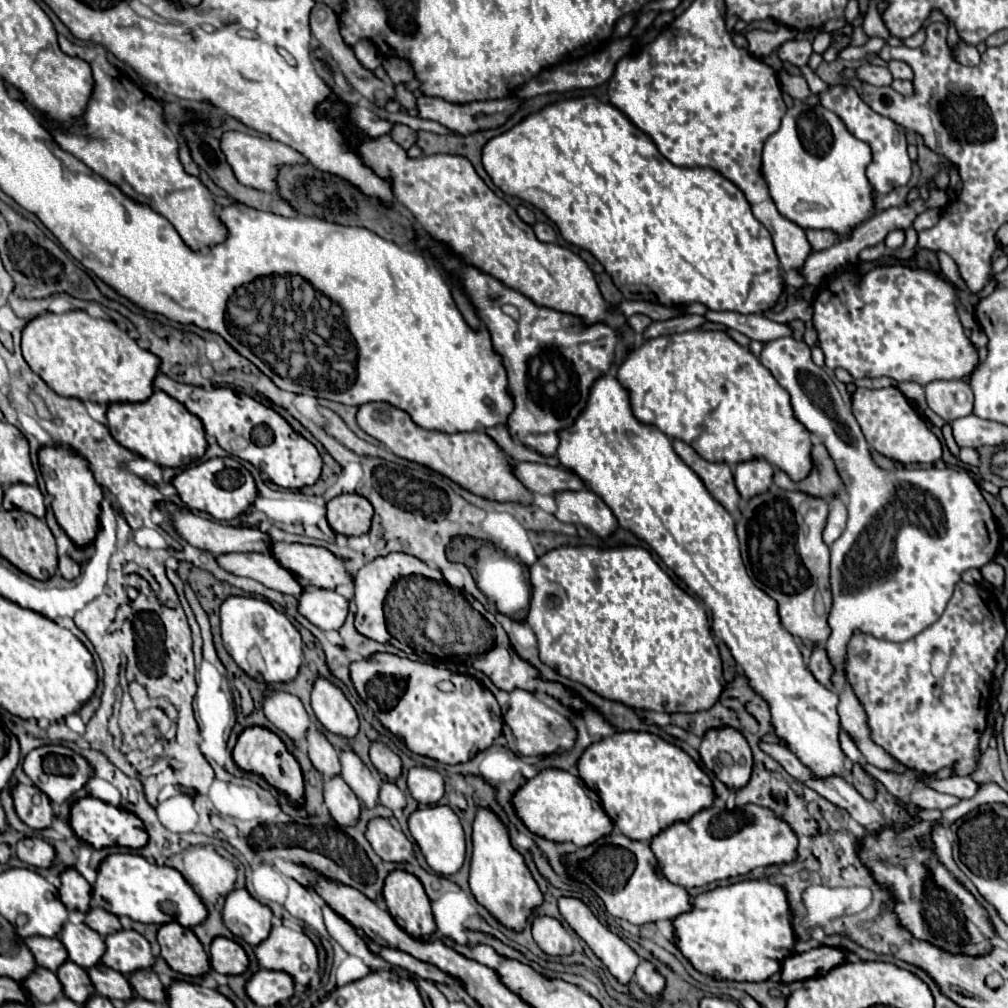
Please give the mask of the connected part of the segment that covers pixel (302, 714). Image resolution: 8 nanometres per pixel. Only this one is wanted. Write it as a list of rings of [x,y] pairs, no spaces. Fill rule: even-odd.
[[[276,691],[264,701],[264,713],[278,731],[286,733],[292,739],[294,745],[300,745],[306,739],[310,719],[298,697]]]

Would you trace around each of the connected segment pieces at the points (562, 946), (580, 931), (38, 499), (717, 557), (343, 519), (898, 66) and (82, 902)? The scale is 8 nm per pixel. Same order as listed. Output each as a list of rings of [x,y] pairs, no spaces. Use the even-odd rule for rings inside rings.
[[[536,917],[532,923],[532,935],[538,947],[552,957],[560,955],[572,955],[574,953],[574,943],[568,931],[562,927],[560,921],[552,917]]]
[[[562,897],[562,899],[558,901],[558,907],[560,907],[560,913],[562,913],[564,921],[566,921],[566,923],[576,931],[576,935],[594,951],[594,955],[602,961],[602,965],[606,967],[606,971],[608,971],[614,979],[618,979],[618,983],[628,985],[628,983],[632,981],[632,977],[634,977],[634,971],[636,971],[638,963],[640,963],[638,955],[636,955],[616,933],[612,933],[610,929],[606,929],[582,901],[570,899],[570,897]]]
[[[10,485],[4,491],[4,509],[20,509],[26,513],[32,513],[38,519],[44,519],[46,515],[46,505],[44,505],[44,495],[40,493],[38,487],[32,485]]]
[[[612,375],[600,377],[588,399],[588,407],[572,429],[562,431],[556,457],[568,469],[572,469],[590,489],[612,509],[622,529],[630,531],[638,539],[646,541],[664,565],[680,577],[688,589],[692,589],[706,607],[712,611],[712,631],[726,643],[736,665],[742,669],[750,687],[768,703],[770,723],[780,745],[790,749],[804,767],[810,769],[814,779],[826,777],[848,777],[852,771],[846,765],[846,755],[840,749],[840,717],[838,717],[838,695],[828,691],[812,671],[806,667],[804,657],[794,637],[782,627],[778,617],[778,605],[748,577],[740,557],[740,545],[732,515],[708,493],[702,479],[674,453],[672,441],[654,425],[642,425],[636,421],[630,409],[630,397],[626,389]]]
[[[342,493],[330,499],[326,507],[330,507],[330,527],[334,533],[348,537],[368,533],[374,509],[364,497],[356,493]]]
[[[890,61],[888,63],[888,69],[894,73],[894,79],[914,79],[914,73],[912,73],[912,67],[902,63],[902,61]]]
[[[66,867],[60,873],[60,887],[58,887],[58,895],[60,901],[68,907],[68,909],[76,909],[86,913],[88,911],[88,903],[90,903],[90,883],[74,869],[74,867]]]

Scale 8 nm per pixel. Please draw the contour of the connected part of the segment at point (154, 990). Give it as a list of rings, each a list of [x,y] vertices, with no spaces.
[[[140,969],[130,973],[128,983],[136,991],[136,995],[140,995],[142,999],[166,1003],[166,987],[160,983],[158,975],[152,969]]]

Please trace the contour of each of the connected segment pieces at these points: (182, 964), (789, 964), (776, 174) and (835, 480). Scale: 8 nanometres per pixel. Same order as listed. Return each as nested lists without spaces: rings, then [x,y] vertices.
[[[178,921],[160,925],[158,943],[164,961],[178,973],[198,977],[210,969],[208,955],[192,929],[182,927]]]
[[[816,947],[804,953],[794,953],[782,961],[782,983],[804,981],[810,977],[826,975],[832,967],[844,963],[844,951],[834,947]]]
[[[800,101],[790,107],[782,119],[780,129],[766,141],[762,153],[762,171],[768,183],[770,197],[776,209],[800,225],[802,229],[830,229],[840,239],[852,235],[852,229],[870,217],[876,215],[874,209],[874,189],[866,177],[866,167],[872,161],[870,147],[864,141],[858,141],[848,129],[842,125],[840,117],[822,105],[808,107]]]
[[[818,439],[814,443],[812,457],[814,457],[814,469],[804,481],[794,483],[794,481],[790,481],[790,477],[786,477],[786,473],[778,471],[774,475],[774,483],[780,489],[800,491],[800,493],[806,493],[806,495],[812,495],[812,497],[820,497],[820,499],[828,499],[828,497],[840,495],[840,491],[844,489],[844,483],[840,479],[840,473],[836,469],[834,459],[830,457],[830,453],[824,447],[824,443],[818,441]]]

